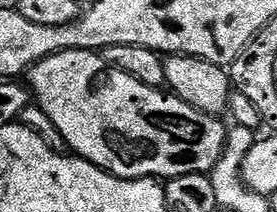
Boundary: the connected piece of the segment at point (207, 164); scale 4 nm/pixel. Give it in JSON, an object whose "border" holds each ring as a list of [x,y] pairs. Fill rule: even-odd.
{"border":[[[72,49],[44,57],[30,68],[28,86],[33,102],[60,129],[69,150],[121,179],[169,181],[181,175],[204,175],[213,171],[226,147],[228,127],[221,118],[206,115],[173,93],[136,81],[128,72],[105,63],[96,51]]]}

